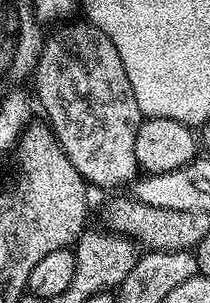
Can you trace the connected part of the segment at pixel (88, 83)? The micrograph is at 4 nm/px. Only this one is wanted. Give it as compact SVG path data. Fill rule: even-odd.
M81 23L81 25L68 25L65 27L65 29L60 29L57 31L56 34L49 36L47 40L45 40L44 43L44 50L40 53L40 59L38 63L36 64L36 71L34 74L34 82L36 81L36 97L35 100L38 102L40 100L40 105L42 108L44 108L44 113L48 118L46 118L47 124L50 126L53 133L56 134L56 138L58 139L58 143L62 147L62 151L66 151L66 155L70 159L70 163L74 163L74 167L78 167L78 171L82 176L84 177L85 181L88 182L89 186L96 187L96 185L101 185L104 189L112 189L115 187L115 185L124 185L127 186L129 183L135 182L137 180L138 174L141 172L140 163L138 159L136 158L136 155L134 153L134 141L136 139L136 129L139 127L141 120L142 120L142 114L140 111L140 108L138 107L138 99L134 99L134 91L130 87L130 79L126 79L126 67L122 67L122 58L118 55L118 47L114 47L114 43L110 43L110 39L108 36L101 31L98 27L94 27L93 25L87 24L87 23Z

